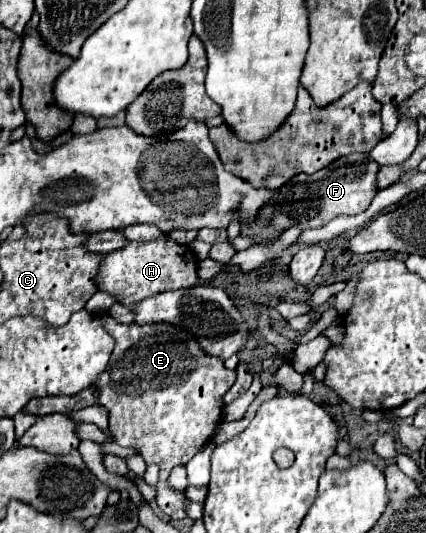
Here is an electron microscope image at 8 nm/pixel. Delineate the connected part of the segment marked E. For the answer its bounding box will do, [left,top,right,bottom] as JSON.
[24,314,236,482]

